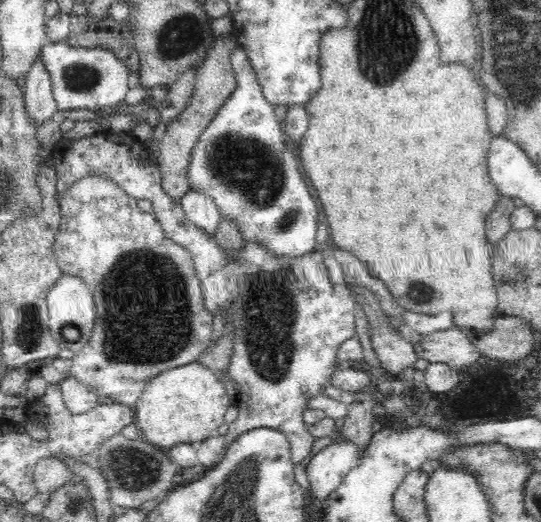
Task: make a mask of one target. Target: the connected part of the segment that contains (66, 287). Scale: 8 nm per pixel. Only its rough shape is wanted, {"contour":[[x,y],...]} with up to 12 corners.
{"contour":[[62,273],[46,300],[51,335],[79,353],[97,319],[93,292]]}

